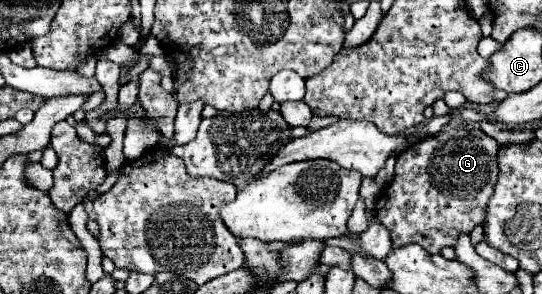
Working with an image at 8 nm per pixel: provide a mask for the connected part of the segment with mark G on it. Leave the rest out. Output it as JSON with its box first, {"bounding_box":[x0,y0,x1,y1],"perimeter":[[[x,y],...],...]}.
{"bounding_box":[375,119,499,253],"perimeter":[[[451,119],[435,137],[413,145],[407,153],[397,157],[395,177],[383,191],[375,205],[375,215],[387,229],[391,229],[393,247],[415,241],[429,253],[439,253],[443,247],[453,247],[455,233],[469,233],[475,225],[485,221],[485,207],[497,181],[497,151],[499,143],[481,129],[471,129],[461,119]]]}

